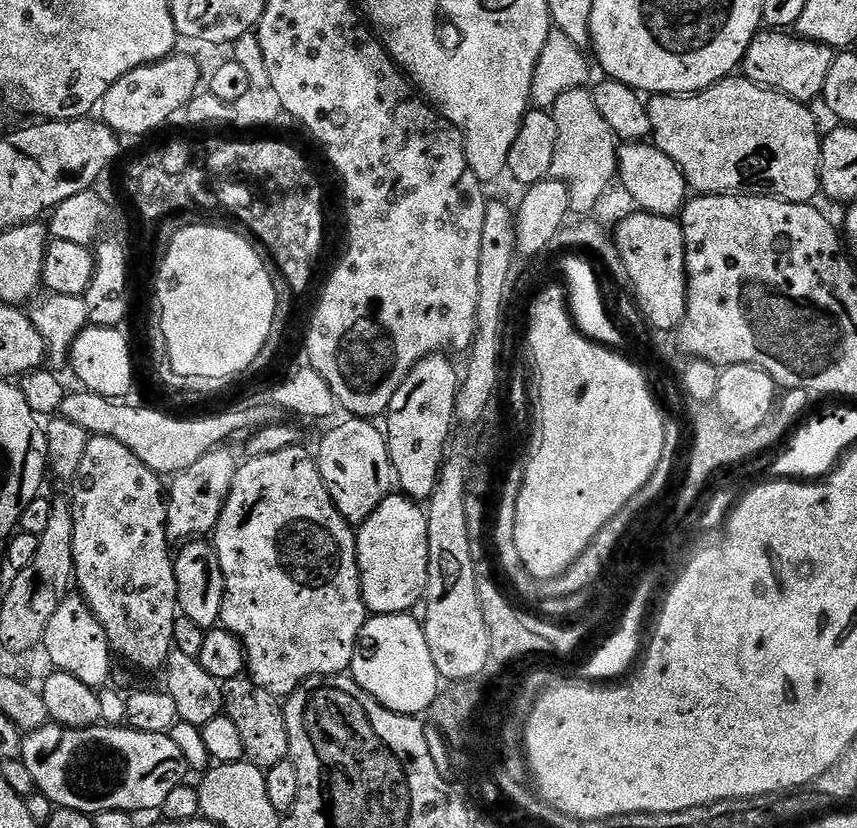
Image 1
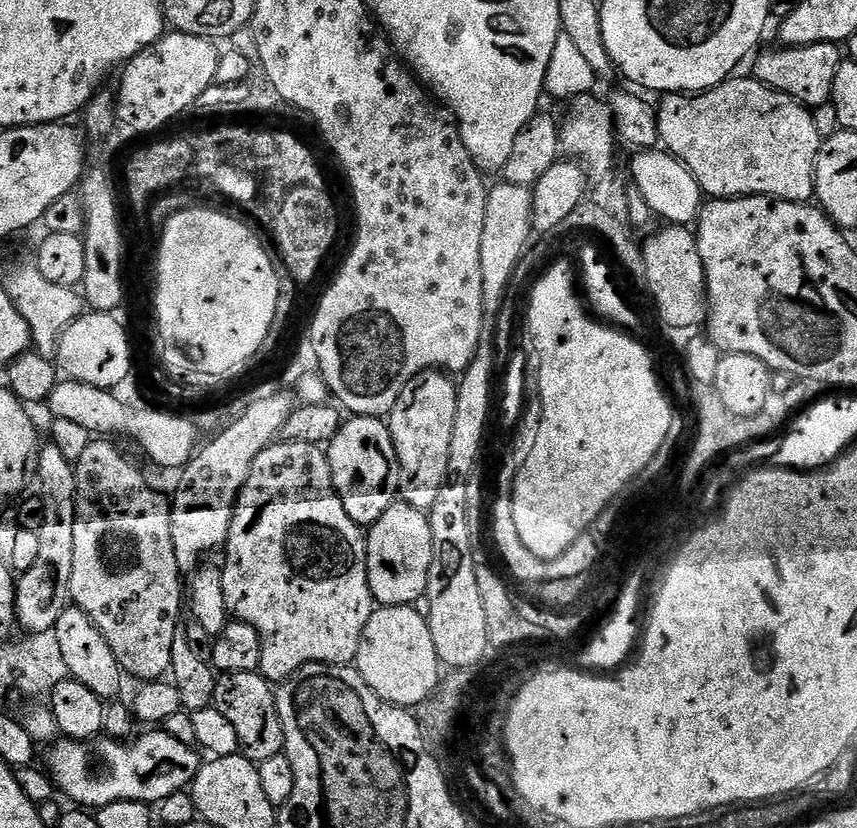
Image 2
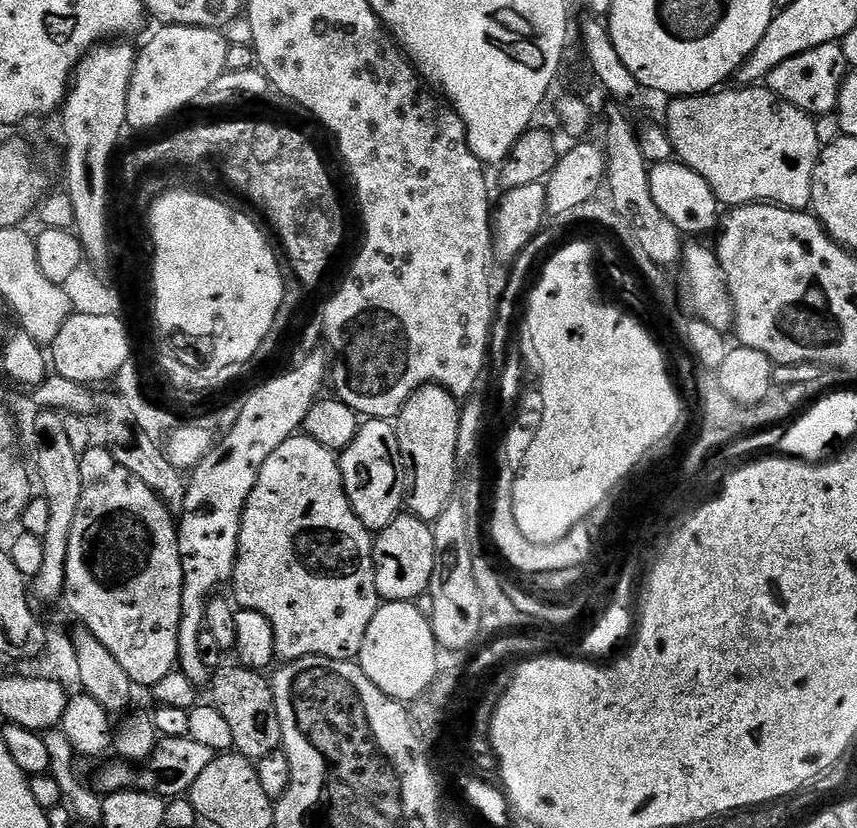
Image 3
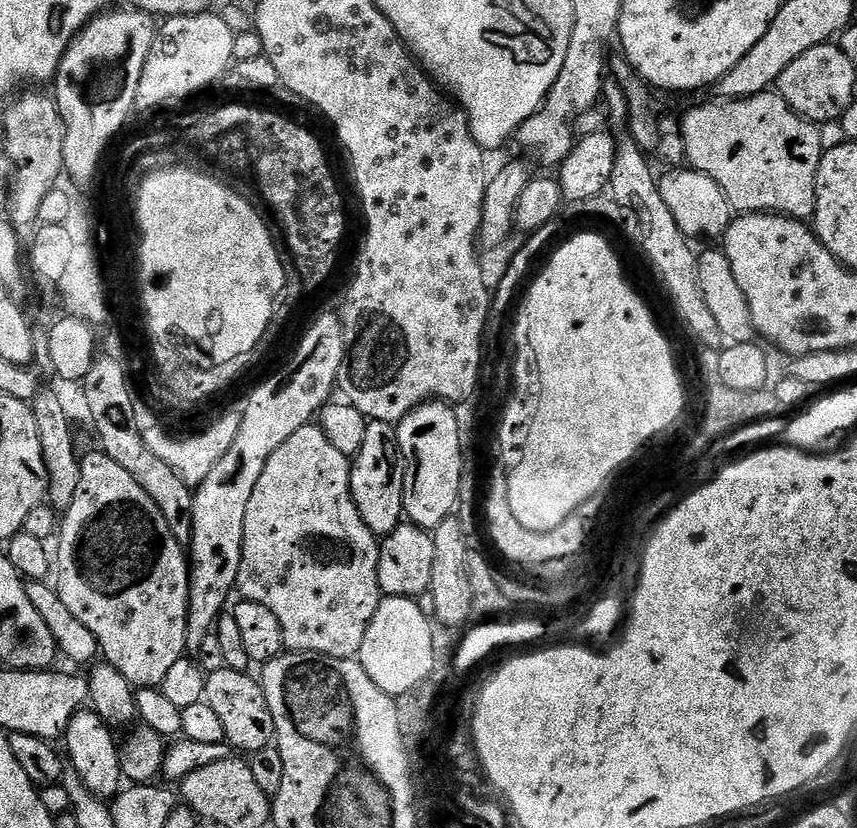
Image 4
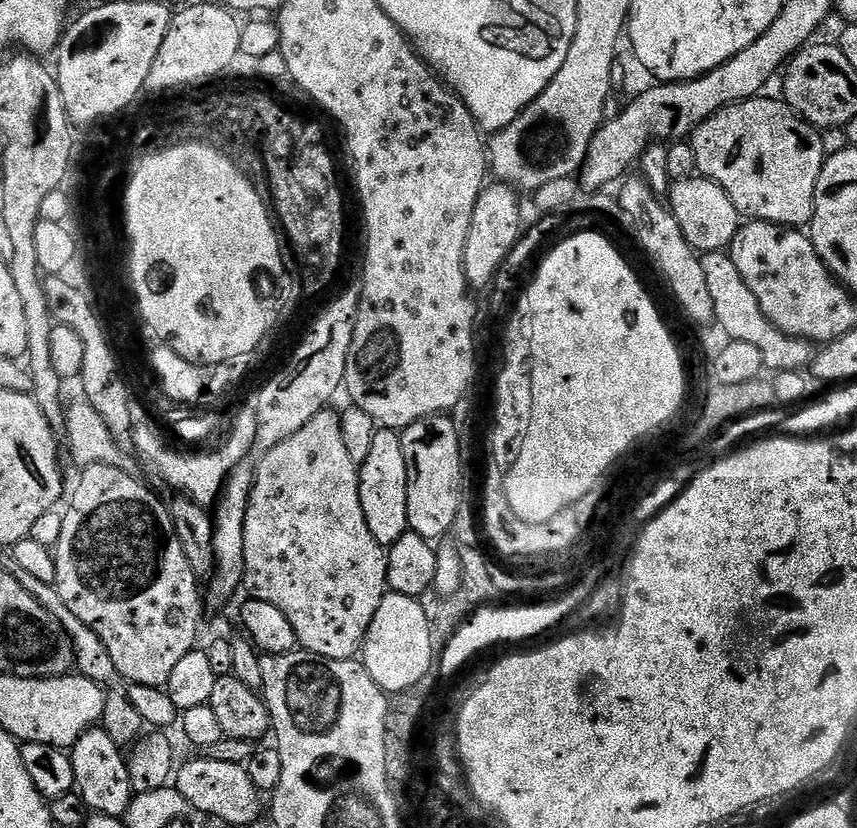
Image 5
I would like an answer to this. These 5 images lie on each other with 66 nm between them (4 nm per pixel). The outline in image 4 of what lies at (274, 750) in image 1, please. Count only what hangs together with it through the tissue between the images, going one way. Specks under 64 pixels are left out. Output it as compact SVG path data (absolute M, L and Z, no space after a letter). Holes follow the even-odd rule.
M224 667L207 673L204 681L204 703L214 709L222 721L224 739L240 754L251 754L263 748L273 747L276 739L274 714L270 714L270 702L266 702L264 686L255 675L247 671Z

